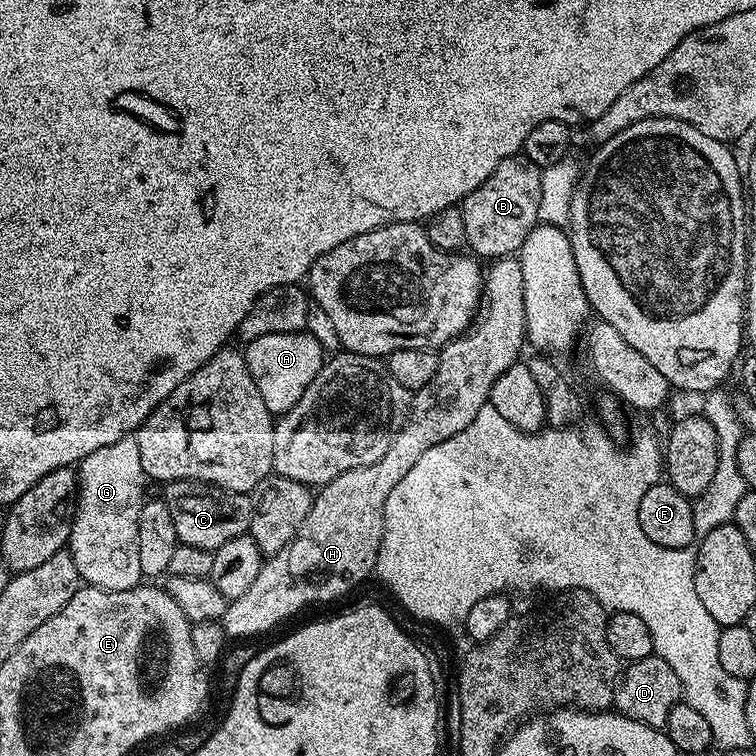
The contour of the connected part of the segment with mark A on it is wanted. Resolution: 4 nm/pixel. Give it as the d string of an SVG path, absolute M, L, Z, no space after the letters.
M311 331L291 332L290 334L266 334L262 338L247 341L243 349L244 361L254 378L254 386L258 386L258 394L262 394L262 402L266 402L266 410L273 414L289 412L302 398L306 386L314 382L318 370L326 359L326 348L318 342Z

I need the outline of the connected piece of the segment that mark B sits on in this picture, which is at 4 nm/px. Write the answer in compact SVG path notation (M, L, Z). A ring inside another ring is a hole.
M517 154L498 162L494 174L490 174L490 178L486 178L486 182L482 182L482 186L474 189L459 205L466 230L467 247L477 257L488 256L489 261L508 258L519 253L522 242L526 242L526 234L530 234L530 230L538 223L538 202L541 199L542 170L537 164L530 162L530 158L526 158L523 154Z

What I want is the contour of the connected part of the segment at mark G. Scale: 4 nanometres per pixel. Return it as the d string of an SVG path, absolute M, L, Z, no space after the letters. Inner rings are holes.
M135 435L118 438L102 450L94 450L78 465L78 495L74 500L72 529L66 551L74 558L85 585L102 590L130 590L142 580L138 562L138 514L146 493L146 477Z

